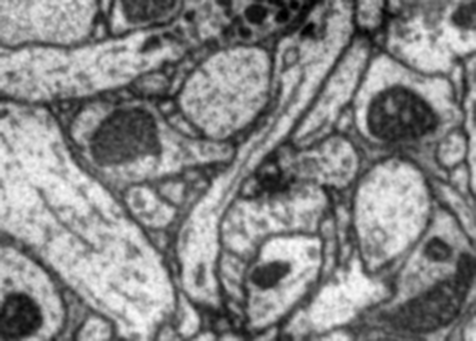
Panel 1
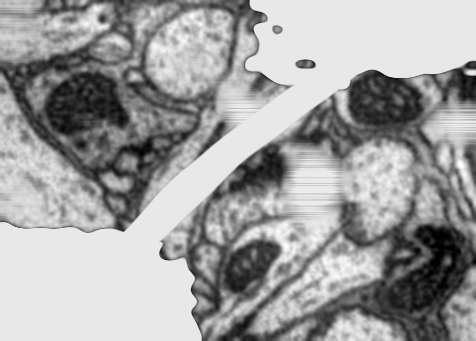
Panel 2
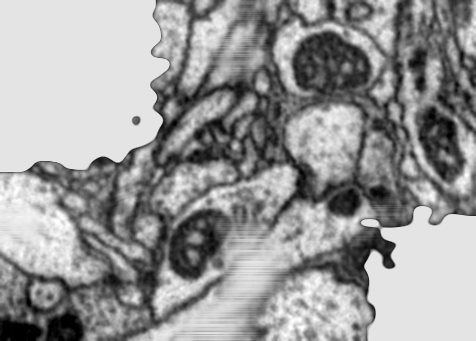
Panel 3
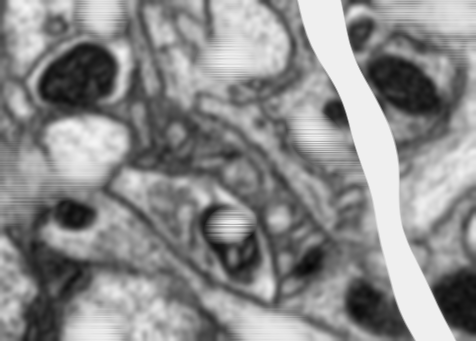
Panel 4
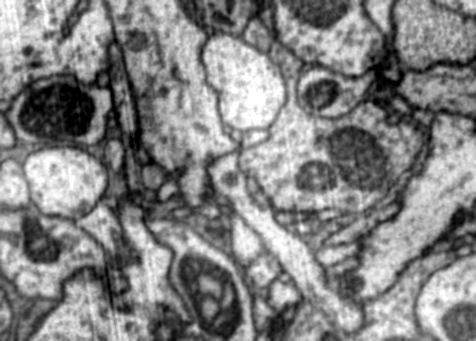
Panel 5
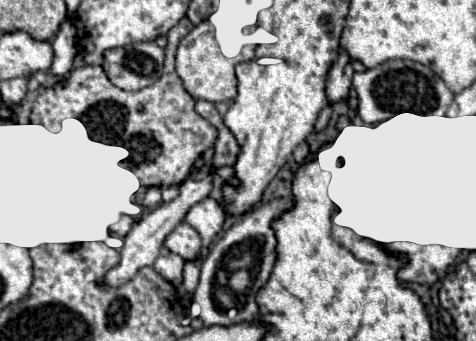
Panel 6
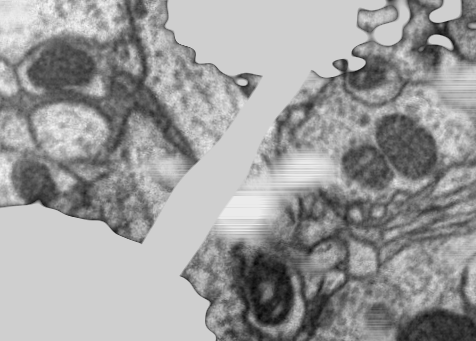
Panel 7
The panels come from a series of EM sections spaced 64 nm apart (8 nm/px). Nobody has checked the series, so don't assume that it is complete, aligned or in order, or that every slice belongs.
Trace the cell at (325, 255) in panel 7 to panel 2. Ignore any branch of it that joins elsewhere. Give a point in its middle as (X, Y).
(207, 258)

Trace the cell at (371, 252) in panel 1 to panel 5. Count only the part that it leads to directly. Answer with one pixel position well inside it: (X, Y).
(63, 182)

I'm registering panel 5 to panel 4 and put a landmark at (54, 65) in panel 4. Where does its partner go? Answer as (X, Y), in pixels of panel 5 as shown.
(33, 101)

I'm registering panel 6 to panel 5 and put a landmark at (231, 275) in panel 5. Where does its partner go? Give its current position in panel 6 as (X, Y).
(221, 248)

